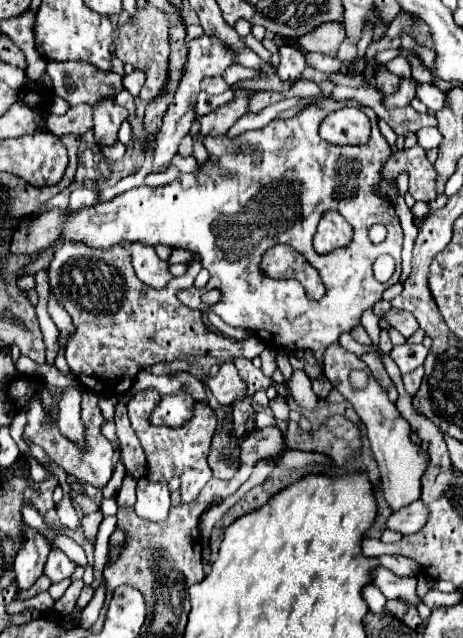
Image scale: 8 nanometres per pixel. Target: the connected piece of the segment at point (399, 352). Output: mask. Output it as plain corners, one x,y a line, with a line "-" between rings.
402,344
402,346
394,346
394,350
390,352
392,360
398,364
402,374
408,374
418,366
422,366
426,354
428,350
424,348
424,344

